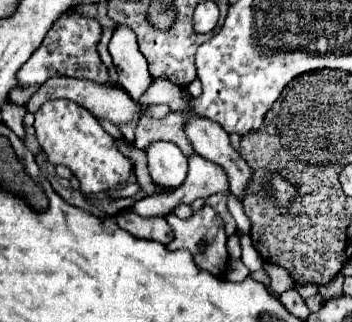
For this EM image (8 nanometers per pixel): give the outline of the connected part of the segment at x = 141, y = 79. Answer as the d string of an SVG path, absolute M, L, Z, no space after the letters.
M116 27L108 51L120 75L120 85L130 93L130 97L140 99L150 85L150 71L138 49L134 33L126 27Z

